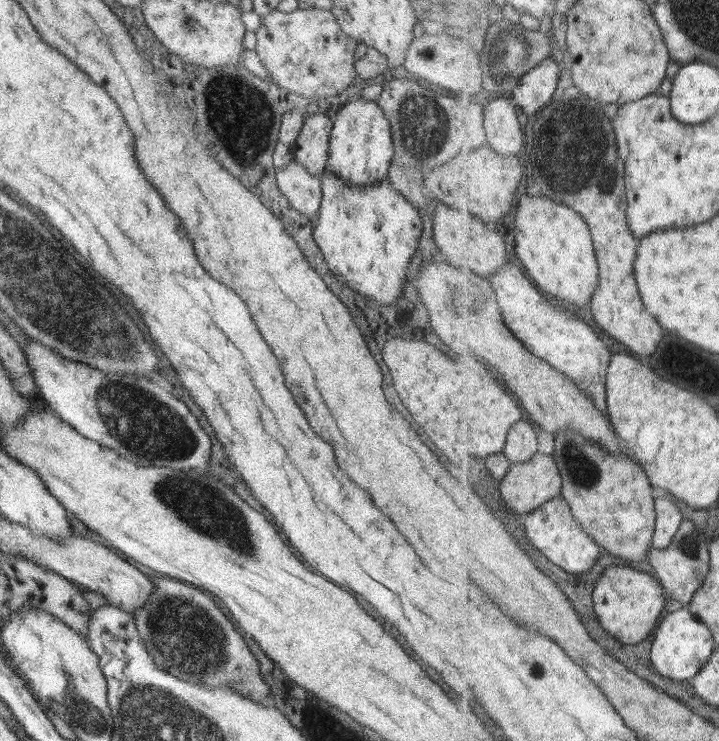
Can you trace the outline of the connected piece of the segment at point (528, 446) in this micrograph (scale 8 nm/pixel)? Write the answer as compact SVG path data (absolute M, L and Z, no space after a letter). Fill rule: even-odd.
M531 417L522 419L516 428L512 428L505 453L516 463L532 460L540 452L540 430Z

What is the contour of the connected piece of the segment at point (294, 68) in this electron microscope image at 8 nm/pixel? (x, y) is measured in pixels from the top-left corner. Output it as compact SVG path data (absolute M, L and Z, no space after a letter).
M276 8L270 14L260 17L260 25L255 35L257 38L255 51L272 80L279 87L297 93L301 99L313 101L318 98L334 97L351 86L352 80L356 78L354 53L360 42L344 34L331 11L296 8L292 12L280 12Z

